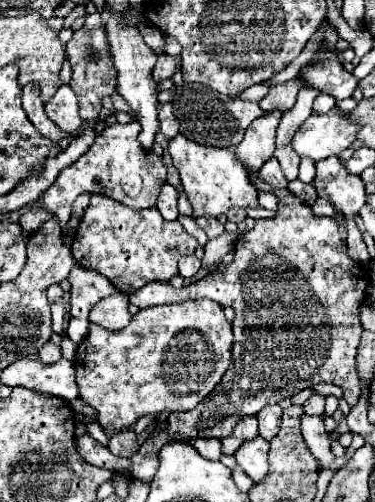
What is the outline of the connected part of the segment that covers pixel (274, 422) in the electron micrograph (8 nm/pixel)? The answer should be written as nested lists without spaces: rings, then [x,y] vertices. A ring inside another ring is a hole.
[[[266,405],[266,407],[256,415],[256,417],[258,417],[260,437],[264,437],[266,441],[270,441],[272,437],[276,437],[278,429],[280,429],[280,415],[282,415],[280,405]]]

